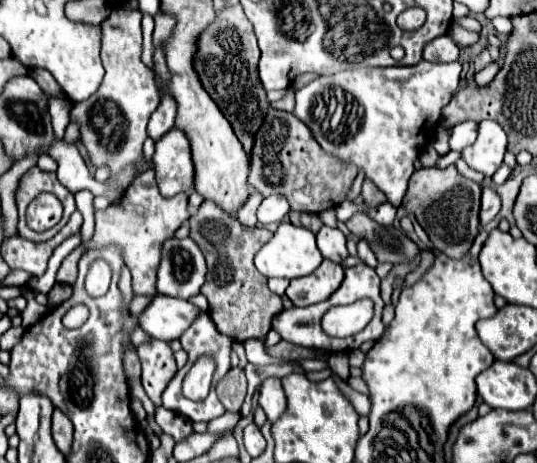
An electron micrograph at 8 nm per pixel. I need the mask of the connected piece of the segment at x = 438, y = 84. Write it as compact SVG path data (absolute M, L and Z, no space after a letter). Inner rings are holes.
M419 61L411 67L357 67L347 69L331 77L319 77L297 91L295 113L313 131L317 143L353 163L357 169L365 171L385 195L393 207L399 207L409 177L413 175L413 161L417 159L421 147L429 143L431 135L440 122L441 109L451 101L459 87L461 63L427 63ZM341 87L345 93L353 95L359 103L355 109L345 107L341 119L333 117L335 109L323 101L327 91Z

